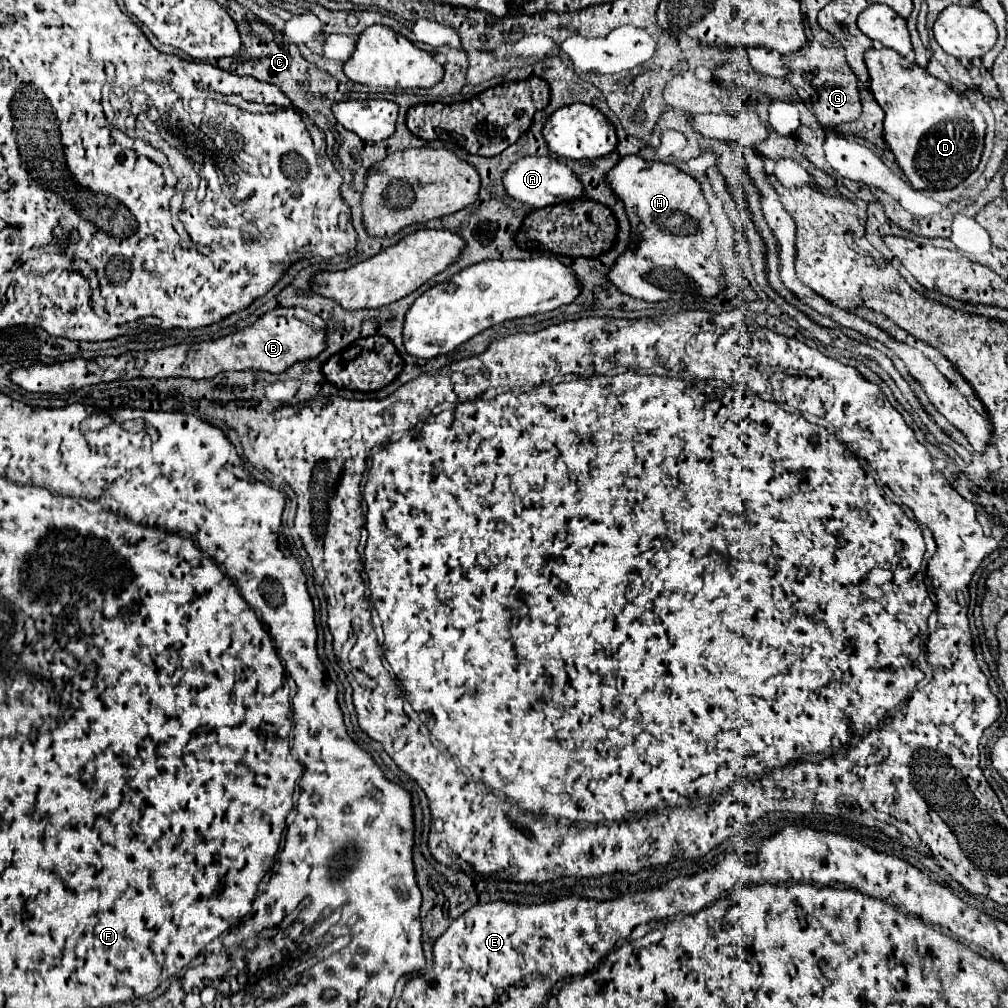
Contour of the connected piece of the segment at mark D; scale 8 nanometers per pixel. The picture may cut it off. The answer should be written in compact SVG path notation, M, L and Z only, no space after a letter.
M871 48L865 54L865 62L871 76L871 92L877 98L879 106L885 110L885 142L893 150L903 174L909 178L909 184L915 190L945 190L961 184L979 164L985 140L985 118L979 110L971 106L965 94L953 90L951 84L931 76L925 68L909 64L905 56L891 48Z

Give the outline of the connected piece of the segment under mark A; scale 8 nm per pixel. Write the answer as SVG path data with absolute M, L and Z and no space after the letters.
M523 156L519 158L503 176L505 190L511 198L529 204L531 208L545 208L567 200L577 200L583 196L583 184L579 176L563 162L551 156Z

